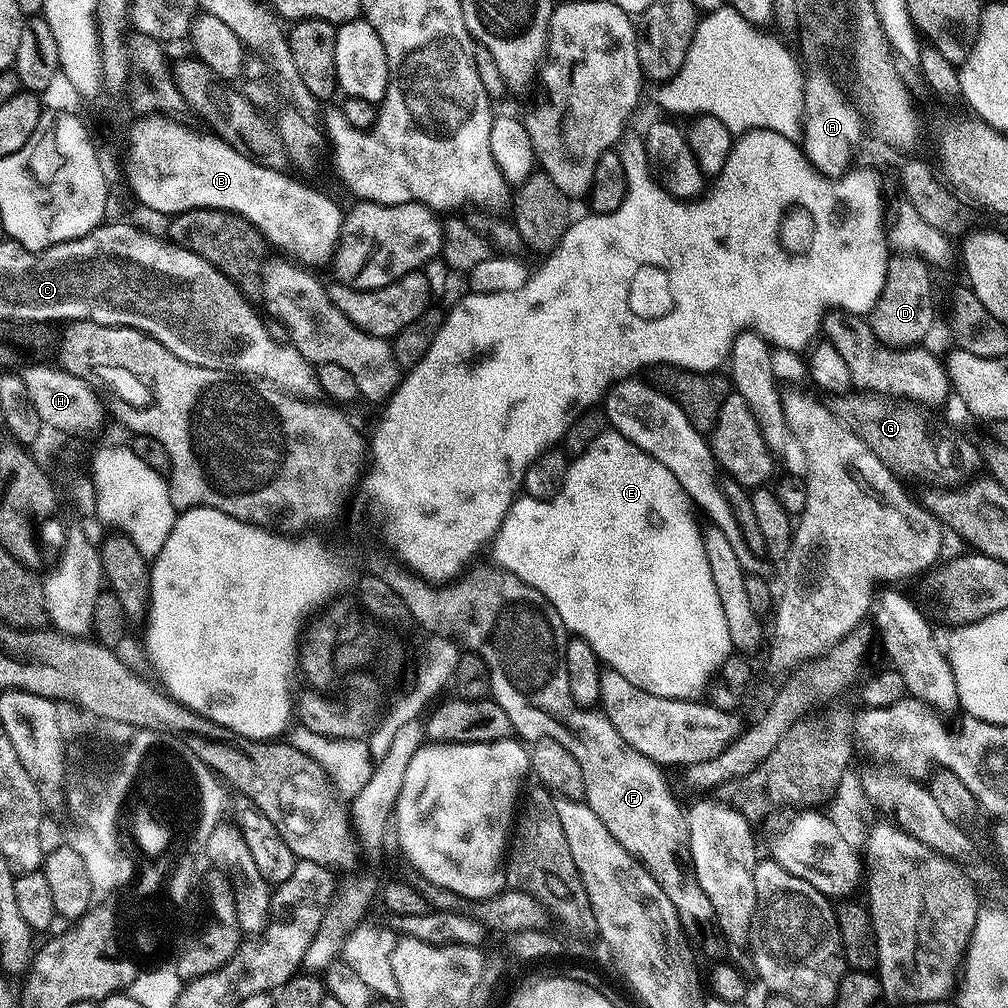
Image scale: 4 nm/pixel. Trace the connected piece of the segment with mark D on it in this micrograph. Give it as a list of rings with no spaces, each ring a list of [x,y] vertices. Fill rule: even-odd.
[[[896,254],[888,261],[886,282],[882,294],[870,313],[872,333],[881,345],[890,348],[910,348],[924,342],[936,320],[936,304],[932,301],[930,265],[919,256]]]

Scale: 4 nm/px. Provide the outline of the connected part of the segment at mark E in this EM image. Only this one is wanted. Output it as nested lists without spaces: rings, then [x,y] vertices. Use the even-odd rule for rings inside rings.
[[[605,430],[601,436],[594,438],[594,442],[590,442],[590,446],[581,456],[575,457],[569,463],[566,482],[560,493],[552,500],[517,498],[512,501],[491,548],[493,547],[493,554],[500,559],[497,560],[499,565],[537,588],[556,607],[569,633],[573,637],[585,640],[605,665],[615,669],[616,672],[621,672],[630,682],[634,682],[634,686],[650,694],[675,700],[690,700],[699,697],[698,694],[704,687],[704,691],[709,687],[710,681],[734,652],[730,630],[726,624],[726,614],[708,561],[706,536],[703,531],[700,533],[700,524],[696,521],[695,515],[697,516],[694,505],[674,473],[658,458],[640,449],[620,432]]]

